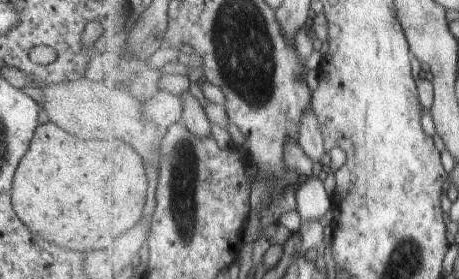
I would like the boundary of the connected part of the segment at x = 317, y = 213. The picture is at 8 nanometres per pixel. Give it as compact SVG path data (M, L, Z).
M313 174L297 191L297 203L301 223L315 220L324 223L325 216L334 208L334 196L329 194L325 182Z

